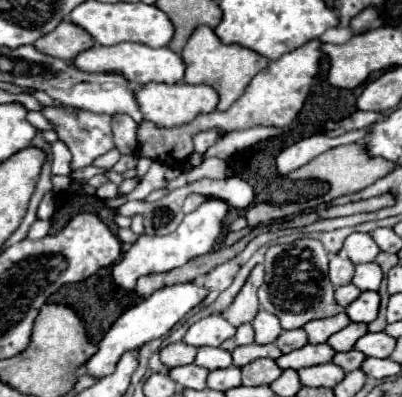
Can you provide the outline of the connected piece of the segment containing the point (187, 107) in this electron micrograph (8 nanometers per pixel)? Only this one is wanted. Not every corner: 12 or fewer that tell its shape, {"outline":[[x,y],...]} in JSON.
{"outline":[[144,84],[134,92],[158,128],[216,110],[206,84]]}

